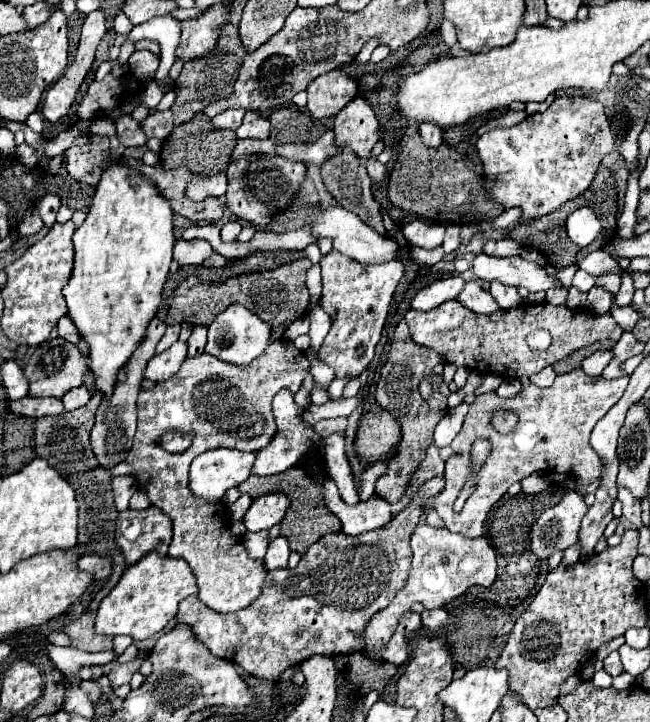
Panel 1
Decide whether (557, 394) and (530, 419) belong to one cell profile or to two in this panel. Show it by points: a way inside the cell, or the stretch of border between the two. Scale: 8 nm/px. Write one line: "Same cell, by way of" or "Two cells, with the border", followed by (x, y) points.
Same cell, by way of (546, 409)

